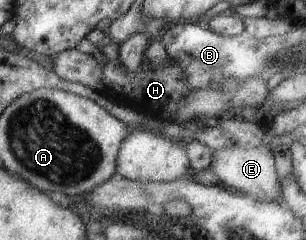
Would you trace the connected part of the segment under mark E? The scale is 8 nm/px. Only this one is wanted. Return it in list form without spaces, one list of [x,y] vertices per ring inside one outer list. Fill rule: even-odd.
[[[269,146],[254,149],[236,149],[236,147],[215,149],[212,153],[211,168],[214,175],[224,183],[225,187],[240,189],[240,191],[252,195],[258,201],[266,201],[266,203],[270,203],[270,201],[282,202],[277,160]]]

